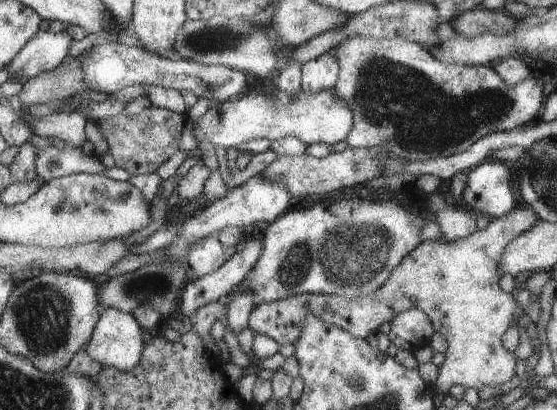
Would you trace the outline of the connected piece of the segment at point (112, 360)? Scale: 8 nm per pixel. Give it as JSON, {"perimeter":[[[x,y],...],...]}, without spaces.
{"perimeter":[[[113,307],[103,311],[101,320],[93,331],[93,338],[89,339],[85,351],[99,365],[105,365],[117,369],[117,371],[131,371],[143,358],[143,347],[145,347],[143,331],[141,331],[140,323],[136,317],[132,313],[125,313]]]}

